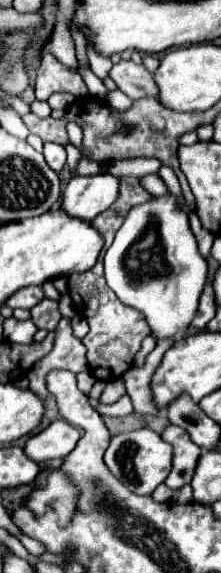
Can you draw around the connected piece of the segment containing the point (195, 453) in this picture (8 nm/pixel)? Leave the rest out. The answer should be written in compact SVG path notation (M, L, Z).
M176 425L166 427L162 439L174 447L172 471L164 483L170 489L180 489L182 485L190 483L202 449L196 443L192 443L192 439L186 435L186 431L182 431L182 427L176 427Z

